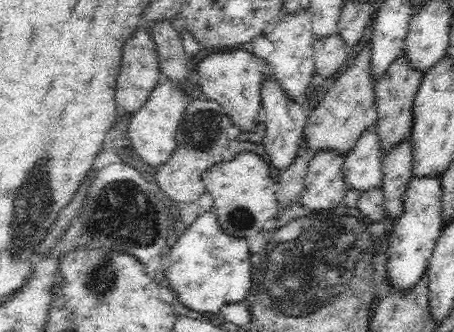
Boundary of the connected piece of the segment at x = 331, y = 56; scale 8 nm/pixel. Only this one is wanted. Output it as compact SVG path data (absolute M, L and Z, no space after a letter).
M340 34L316 38L313 45L316 74L327 78L336 73L346 63L348 57L346 46Z

